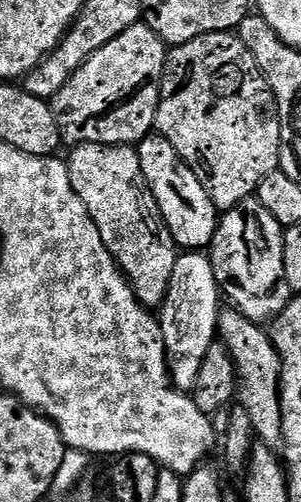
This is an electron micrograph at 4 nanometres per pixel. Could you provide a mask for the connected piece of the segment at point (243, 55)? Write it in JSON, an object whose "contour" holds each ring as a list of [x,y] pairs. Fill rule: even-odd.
{"contour":[[[229,31],[199,35],[168,50],[161,76],[161,98],[155,129],[169,140],[171,147],[175,147],[182,166],[197,178],[206,195],[221,211],[250,200],[261,181],[278,168],[281,160],[281,123],[273,94],[247,47],[240,37]]]}

